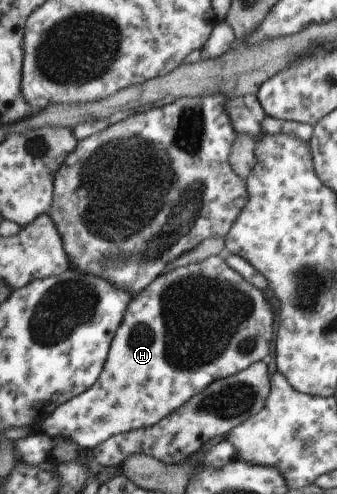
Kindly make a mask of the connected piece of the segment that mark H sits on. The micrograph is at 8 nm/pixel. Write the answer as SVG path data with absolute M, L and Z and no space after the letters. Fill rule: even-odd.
M223 255L210 256L207 260L195 264L167 270L165 273L159 275L148 287L145 287L136 297L130 300L122 321L117 327L115 336L112 338L107 360L95 384L79 396L73 397L61 406L58 406L57 410L47 420L42 422L38 432L46 434L53 440L56 440L58 437L69 438L69 440L75 441L83 449L92 449L98 444L104 443L105 440L111 438L113 435L153 426L156 422L164 419L165 416L169 416L169 413L176 411L177 408L185 404L192 396L204 391L212 382L237 374L245 370L248 366L251 366L255 361L262 361L269 354L273 332L275 332L275 312L273 312L271 303L269 303L261 289L253 286L239 272L233 270L227 264Z

